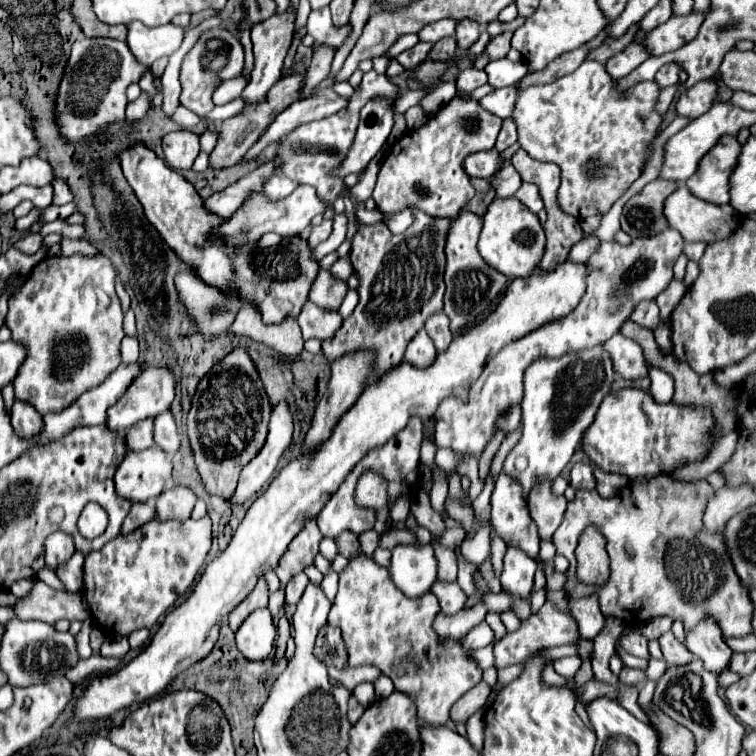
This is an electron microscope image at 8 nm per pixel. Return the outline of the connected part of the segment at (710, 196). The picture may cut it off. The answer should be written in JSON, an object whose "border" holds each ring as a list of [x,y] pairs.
{"border":[[[732,135],[720,137],[720,141],[710,149],[698,163],[696,173],[686,181],[686,187],[694,197],[710,201],[714,205],[728,203],[728,177],[736,167],[736,157],[740,153],[740,143]]]}

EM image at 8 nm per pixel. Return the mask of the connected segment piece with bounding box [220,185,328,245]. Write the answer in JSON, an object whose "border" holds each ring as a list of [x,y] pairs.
{"border":[[[300,185],[292,195],[288,195],[282,201],[268,201],[262,193],[254,193],[246,201],[246,205],[242,205],[240,211],[236,211],[230,219],[226,219],[224,225],[220,225],[220,237],[224,237],[228,241],[228,245],[238,245],[240,241],[256,241],[256,237],[262,237],[268,231],[280,233],[284,237],[296,235],[304,227],[310,225],[312,217],[322,215],[326,209],[328,209],[328,205],[308,185]]]}

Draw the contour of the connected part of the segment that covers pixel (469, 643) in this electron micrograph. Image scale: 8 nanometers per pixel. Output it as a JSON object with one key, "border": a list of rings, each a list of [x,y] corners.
{"border":[[[482,621],[480,625],[476,625],[476,629],[470,629],[468,635],[462,637],[462,643],[468,647],[468,649],[480,649],[480,647],[486,647],[492,643],[492,629],[488,627],[486,621]]]}

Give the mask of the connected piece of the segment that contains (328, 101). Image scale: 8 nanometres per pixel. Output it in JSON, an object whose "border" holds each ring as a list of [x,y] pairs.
{"border":[[[332,87],[320,89],[316,91],[312,97],[304,99],[304,101],[296,101],[292,103],[288,109],[284,109],[268,127],[268,131],[260,137],[260,141],[244,155],[244,161],[254,159],[256,155],[260,155],[272,141],[282,139],[284,135],[292,133],[292,129],[298,129],[302,123],[308,121],[316,121],[316,119],[324,119],[330,117],[338,111],[342,111],[344,107],[348,107],[350,97],[342,97],[338,95]]]}

